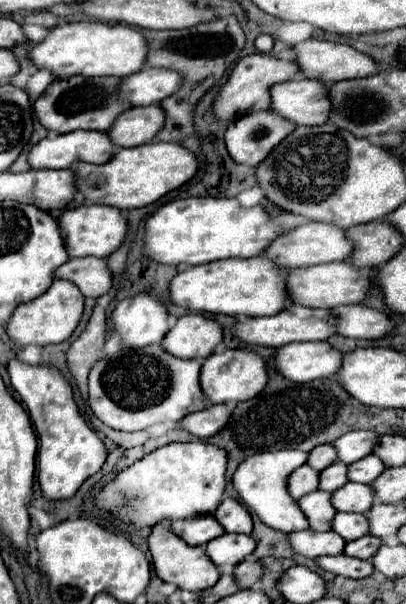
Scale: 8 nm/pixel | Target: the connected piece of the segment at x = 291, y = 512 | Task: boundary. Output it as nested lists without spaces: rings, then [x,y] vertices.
[[[282,449],[282,451],[270,451],[270,453],[256,453],[250,455],[248,459],[244,459],[234,477],[232,477],[232,485],[236,489],[236,493],[240,495],[240,501],[258,515],[258,519],[276,529],[276,531],[284,531],[284,533],[292,533],[292,531],[300,531],[308,527],[308,521],[304,517],[304,513],[300,511],[300,507],[296,507],[298,503],[290,497],[288,487],[286,487],[286,479],[288,475],[304,465],[308,459],[308,453],[304,451],[296,451],[296,449]]]

